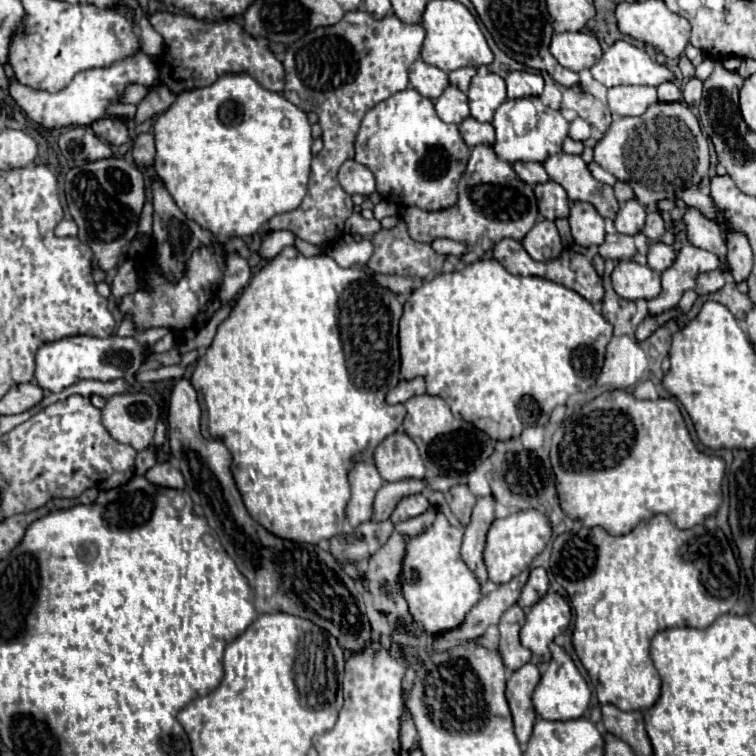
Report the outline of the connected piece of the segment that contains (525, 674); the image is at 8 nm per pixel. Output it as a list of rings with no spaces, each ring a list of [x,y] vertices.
[[[528,662],[522,668],[518,668],[506,686],[506,698],[514,716],[514,728],[516,738],[524,746],[532,734],[534,722],[536,722],[536,710],[532,706],[532,692],[540,680],[538,668]]]

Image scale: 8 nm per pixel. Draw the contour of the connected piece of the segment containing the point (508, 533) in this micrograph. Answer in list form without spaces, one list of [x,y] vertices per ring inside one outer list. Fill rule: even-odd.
[[[522,510],[506,518],[494,520],[492,528],[488,530],[488,540],[486,540],[486,550],[484,550],[488,578],[496,584],[510,582],[524,568],[528,568],[528,564],[546,548],[550,538],[552,538],[550,520],[538,510]]]

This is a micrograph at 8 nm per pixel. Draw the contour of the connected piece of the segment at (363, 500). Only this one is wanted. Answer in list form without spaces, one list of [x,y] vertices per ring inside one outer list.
[[[358,462],[350,470],[348,480],[352,488],[352,498],[346,506],[346,514],[348,522],[356,528],[358,524],[372,520],[372,500],[384,480],[380,478],[374,462]]]

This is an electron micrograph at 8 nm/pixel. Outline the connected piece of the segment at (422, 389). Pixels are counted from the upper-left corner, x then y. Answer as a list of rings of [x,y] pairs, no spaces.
[[[414,378],[414,380],[400,380],[396,388],[392,388],[386,396],[388,404],[402,404],[408,398],[416,396],[416,394],[426,394],[426,386],[424,386],[424,378]]]

